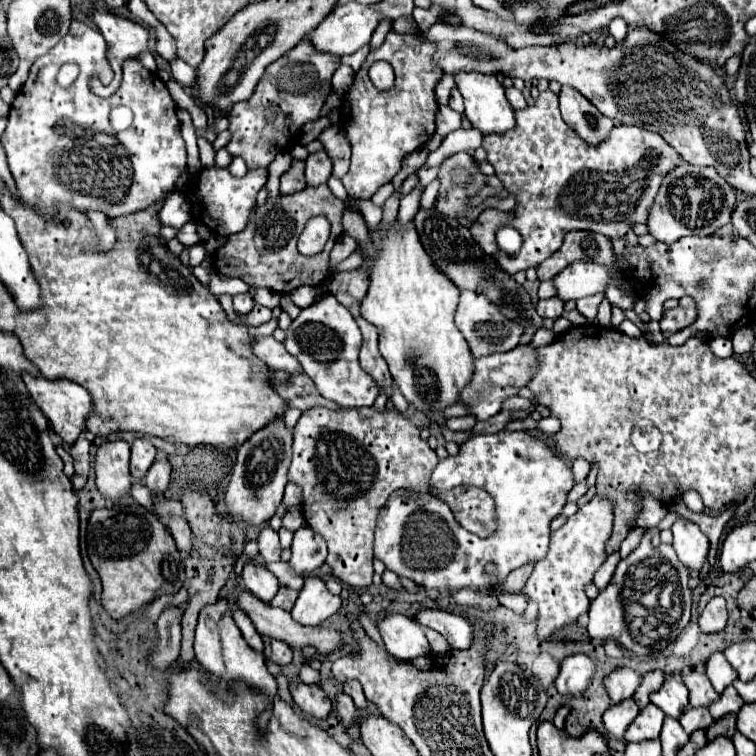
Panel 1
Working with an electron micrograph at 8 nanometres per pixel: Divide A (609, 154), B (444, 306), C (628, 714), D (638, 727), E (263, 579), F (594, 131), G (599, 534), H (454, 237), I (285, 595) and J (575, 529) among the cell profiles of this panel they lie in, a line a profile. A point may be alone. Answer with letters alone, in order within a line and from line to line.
A
B
C
D
E
F
G J
H
I

